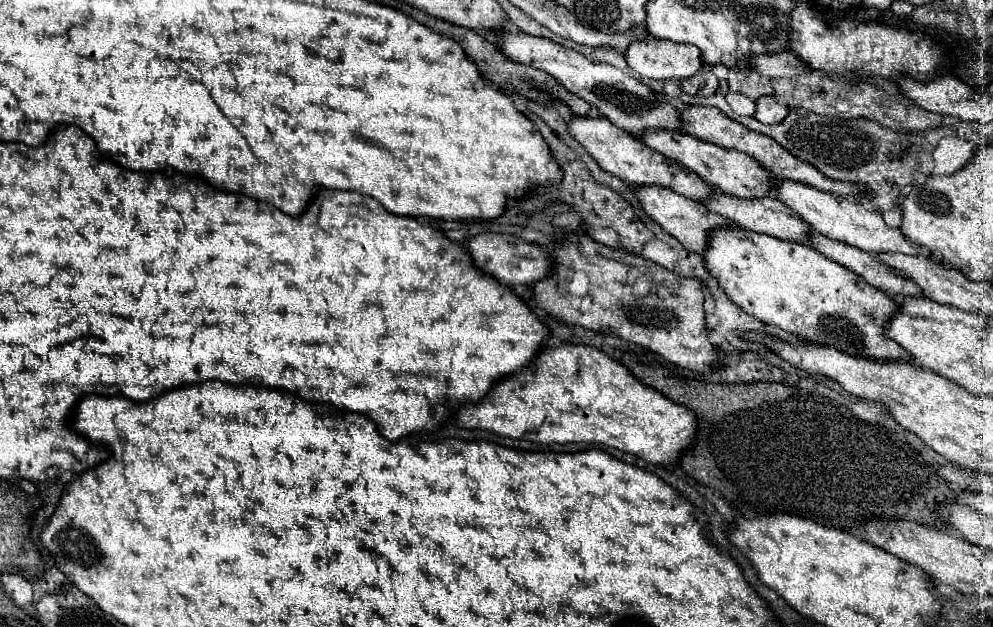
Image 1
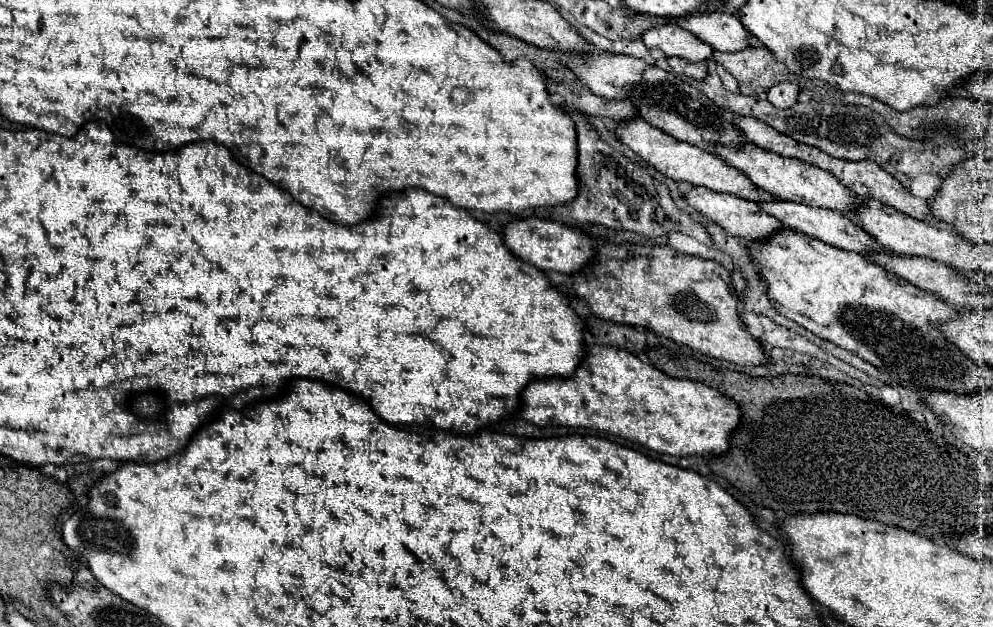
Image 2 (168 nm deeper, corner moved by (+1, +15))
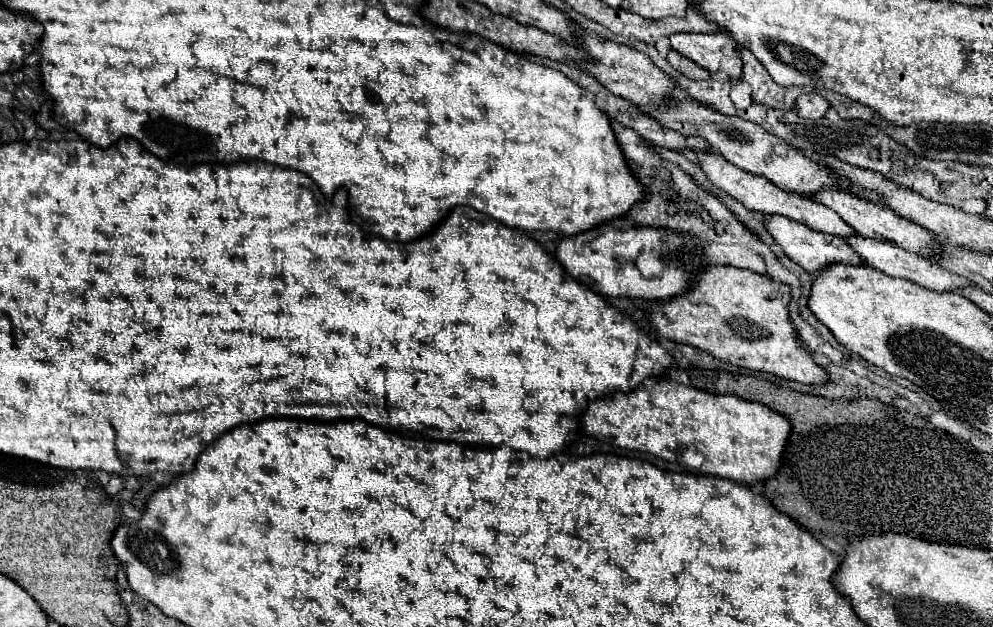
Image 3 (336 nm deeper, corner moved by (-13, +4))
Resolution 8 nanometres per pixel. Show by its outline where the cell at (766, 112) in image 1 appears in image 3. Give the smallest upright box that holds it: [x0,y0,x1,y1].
[795,93,829,119]

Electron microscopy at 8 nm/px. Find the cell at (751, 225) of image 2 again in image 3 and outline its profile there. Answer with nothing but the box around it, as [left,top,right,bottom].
[765,215,865,273]

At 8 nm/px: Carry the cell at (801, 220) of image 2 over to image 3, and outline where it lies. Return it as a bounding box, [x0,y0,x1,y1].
[847,237,975,293]

